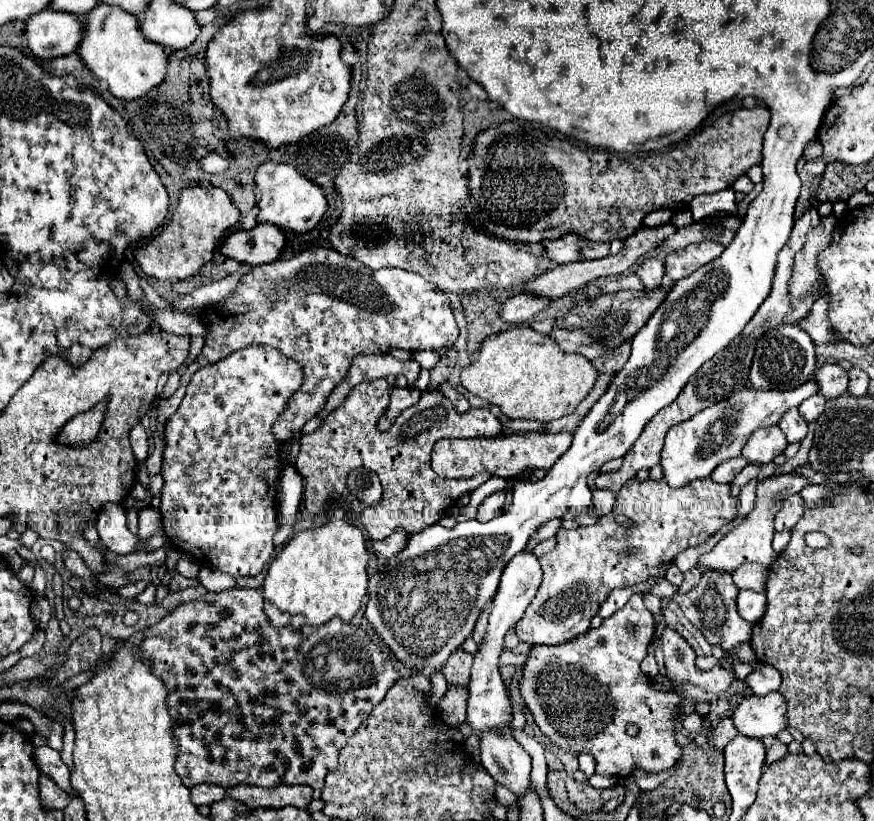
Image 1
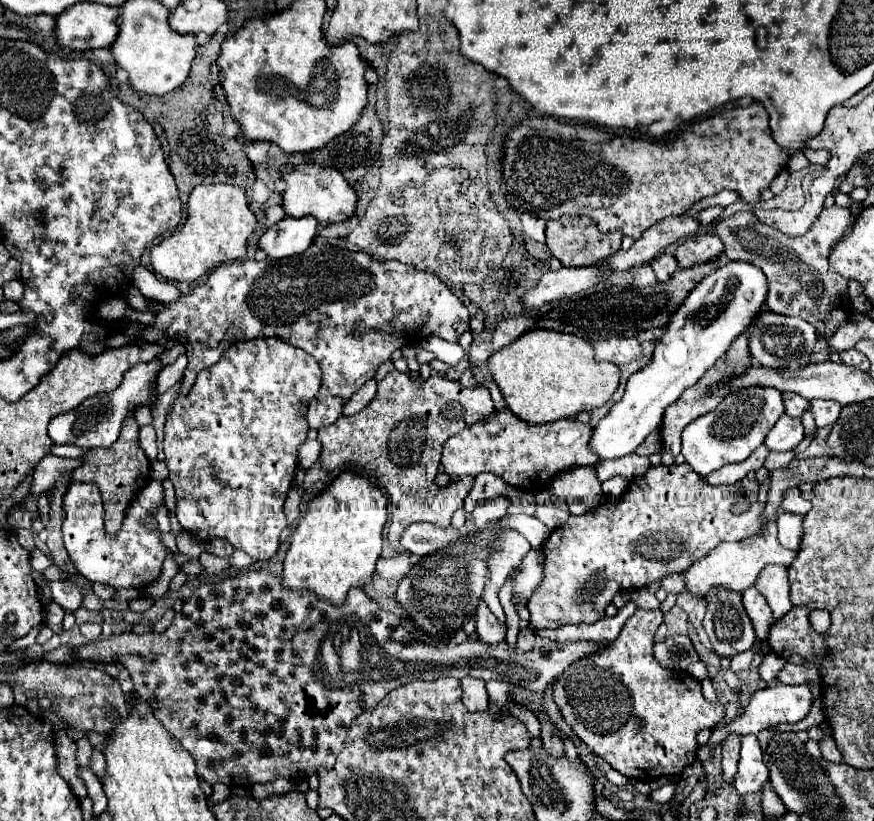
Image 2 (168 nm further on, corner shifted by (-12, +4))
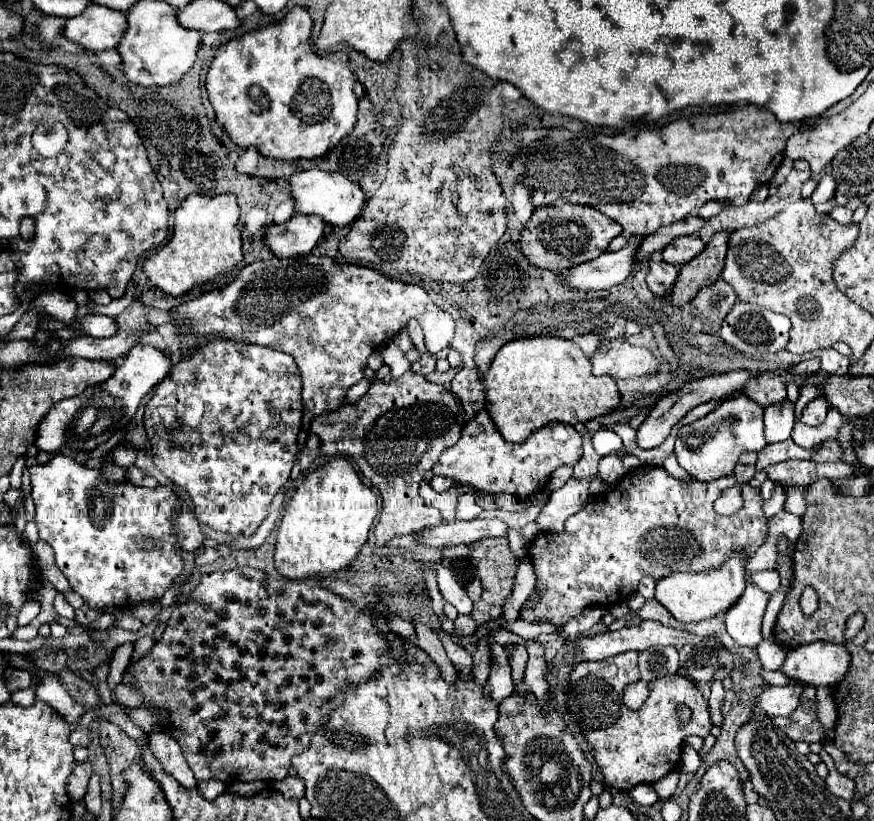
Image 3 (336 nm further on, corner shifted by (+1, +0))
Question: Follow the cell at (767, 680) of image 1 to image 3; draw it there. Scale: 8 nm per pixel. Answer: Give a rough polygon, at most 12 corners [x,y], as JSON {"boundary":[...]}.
{"boundary":[[815,641],[787,651],[781,673],[813,687],[849,669],[845,647]]}

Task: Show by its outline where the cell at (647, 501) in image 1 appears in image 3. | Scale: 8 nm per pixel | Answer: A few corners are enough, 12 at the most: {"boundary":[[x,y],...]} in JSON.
{"boundary":[[629,471],[563,533],[541,531],[521,619],[565,625],[645,575],[719,567],[767,537],[735,477]]}

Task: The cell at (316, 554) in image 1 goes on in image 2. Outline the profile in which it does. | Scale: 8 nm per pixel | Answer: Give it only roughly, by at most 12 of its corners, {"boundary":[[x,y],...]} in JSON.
{"boundary":[[342,471],[308,503],[284,587],[344,603],[382,551],[386,495]]}

